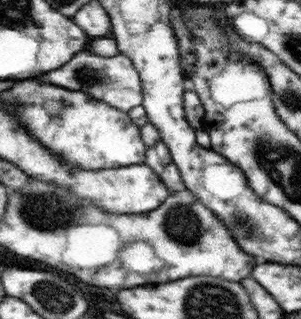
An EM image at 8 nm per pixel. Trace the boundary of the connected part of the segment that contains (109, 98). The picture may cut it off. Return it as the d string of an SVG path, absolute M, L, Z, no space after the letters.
M83 49L79 52L79 56L75 56L75 60L71 60L71 64L65 64L63 68L45 73L39 78L47 84L58 85L60 88L85 92L91 98L95 97L97 100L102 100L127 114L143 103L144 95L140 75L133 66L131 59L120 52L111 58L105 58L105 56L97 56L89 49Z

